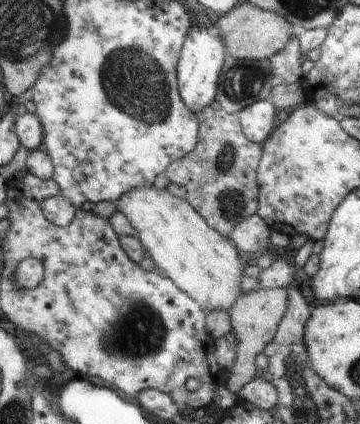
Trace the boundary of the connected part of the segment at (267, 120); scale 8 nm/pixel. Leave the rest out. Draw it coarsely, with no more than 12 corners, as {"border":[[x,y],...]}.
{"border":[[267,99],[237,116],[249,141],[263,145],[273,131],[275,109]]}

